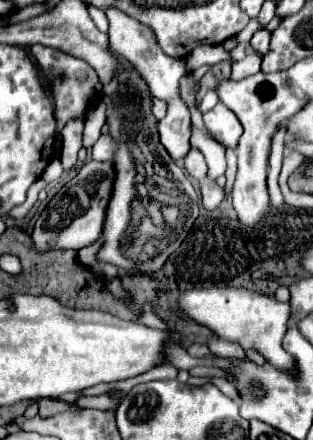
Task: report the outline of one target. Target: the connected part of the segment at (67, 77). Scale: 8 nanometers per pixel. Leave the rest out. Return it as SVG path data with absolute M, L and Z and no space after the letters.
M33 44L31 46L31 54L33 58L37 60L41 72L51 80L53 84L53 104L55 104L55 118L57 118L57 134L61 136L61 130L63 126L73 120L73 118L81 118L87 114L89 110L89 102L97 96L97 92L101 92L101 82L97 78L97 74L93 72L93 68L81 60L81 58L75 58L67 52L61 52L57 48L49 48L49 46L43 46L43 44Z

